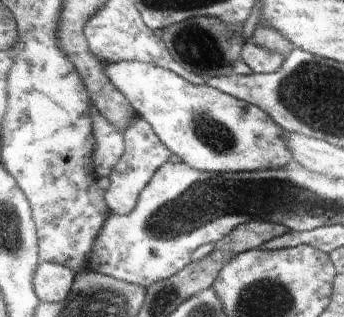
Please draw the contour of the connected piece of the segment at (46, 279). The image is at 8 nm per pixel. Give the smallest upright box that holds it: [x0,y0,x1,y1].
[33,261,75,301]

